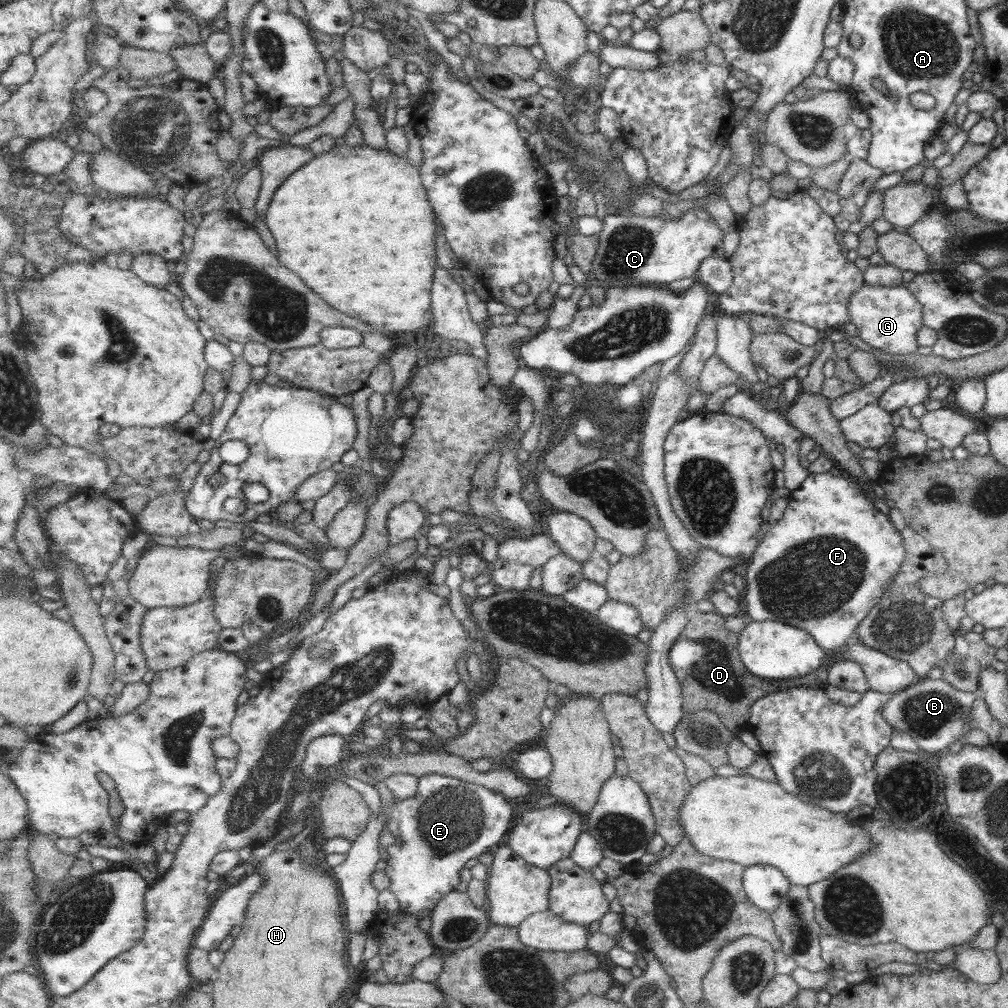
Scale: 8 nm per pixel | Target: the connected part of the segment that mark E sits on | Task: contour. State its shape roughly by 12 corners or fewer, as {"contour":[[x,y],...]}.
{"contour":[[428,774],[388,830],[399,911],[430,916],[511,830],[508,797]]}

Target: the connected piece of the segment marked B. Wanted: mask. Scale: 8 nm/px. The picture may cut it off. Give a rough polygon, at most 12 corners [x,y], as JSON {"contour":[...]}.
{"contour":[[925,676],[880,713],[929,754],[960,746],[976,693]]}

